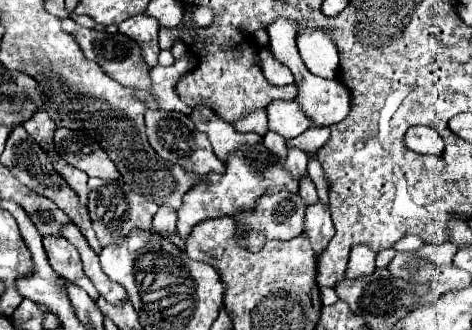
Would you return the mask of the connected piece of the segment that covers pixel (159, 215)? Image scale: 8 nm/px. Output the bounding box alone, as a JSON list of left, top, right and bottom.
[154,206,184,250]

